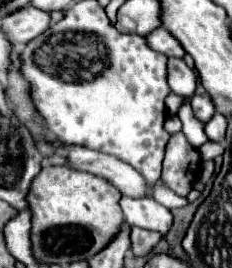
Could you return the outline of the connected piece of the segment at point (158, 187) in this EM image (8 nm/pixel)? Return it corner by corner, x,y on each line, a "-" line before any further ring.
162,179
154,185
154,193
152,193
152,197
154,197
158,203
162,203
164,207
168,207
168,209
184,207
184,205
188,203
184,197
176,195
172,189
168,189
168,187
164,185
164,181
162,181

